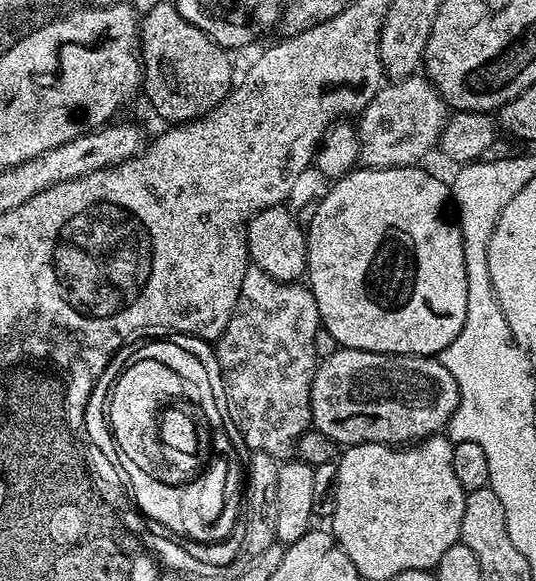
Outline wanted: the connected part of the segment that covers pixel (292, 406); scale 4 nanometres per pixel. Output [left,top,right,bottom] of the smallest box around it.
[216,267,320,459]

